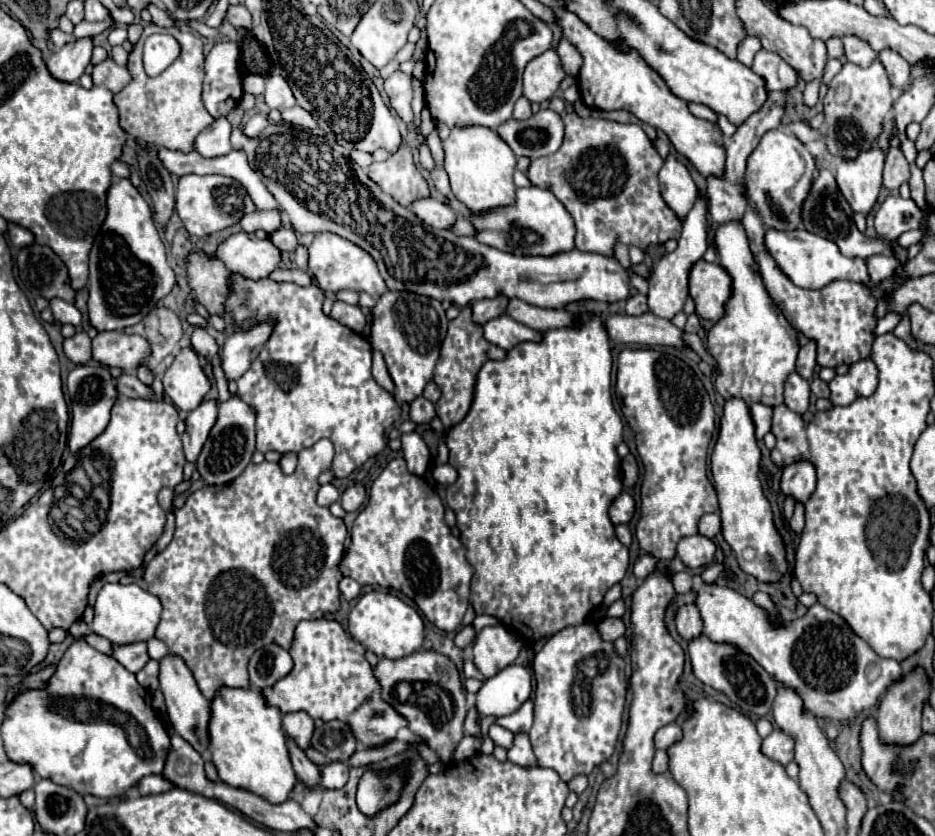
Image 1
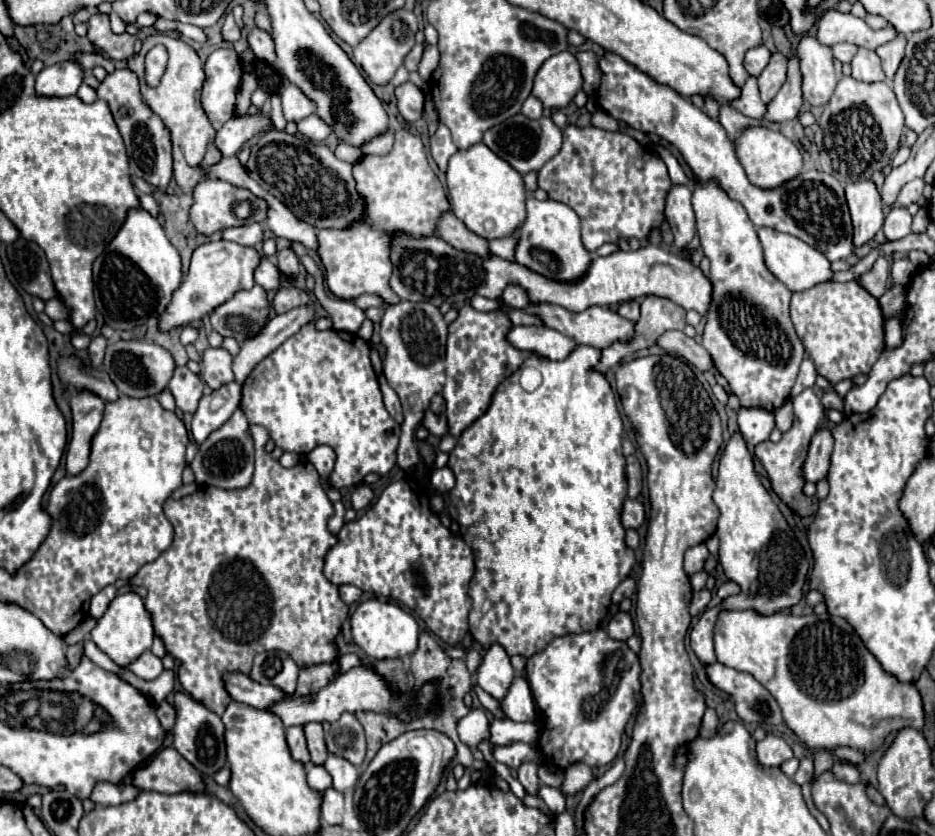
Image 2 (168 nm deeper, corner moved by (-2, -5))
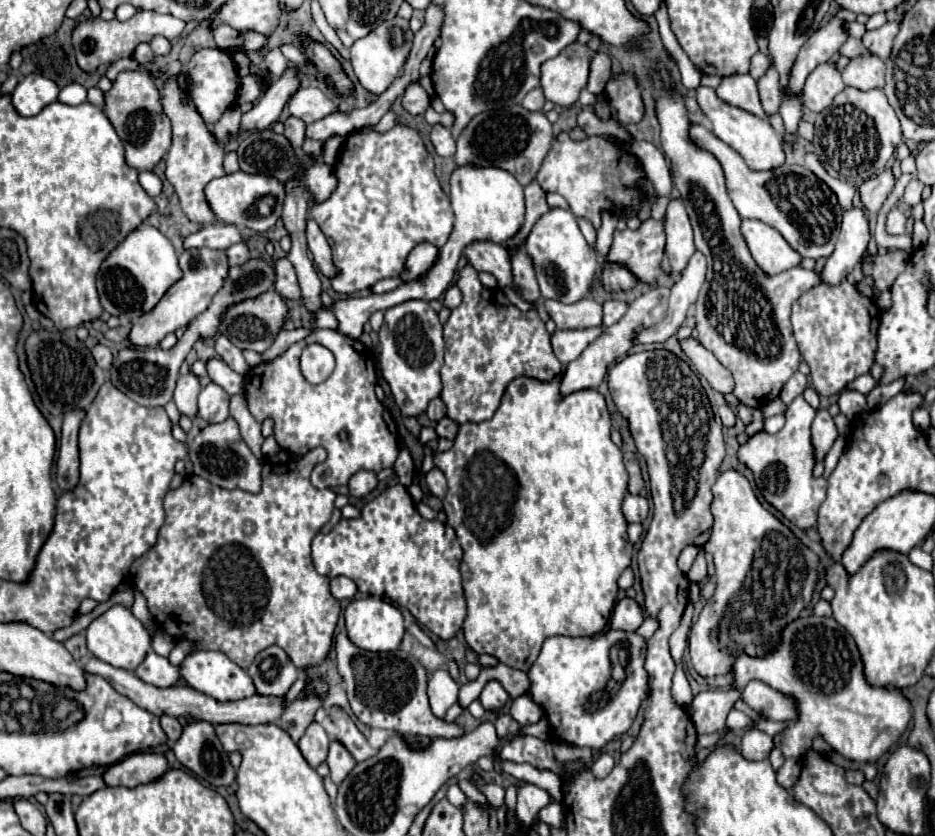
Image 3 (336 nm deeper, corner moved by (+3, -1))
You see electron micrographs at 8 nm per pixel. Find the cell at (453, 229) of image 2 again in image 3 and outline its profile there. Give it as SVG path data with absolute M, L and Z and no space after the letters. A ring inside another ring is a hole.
M476 241L464 249L464 255L476 271L486 271L494 275L500 289L514 287L514 275L506 247L490 241Z

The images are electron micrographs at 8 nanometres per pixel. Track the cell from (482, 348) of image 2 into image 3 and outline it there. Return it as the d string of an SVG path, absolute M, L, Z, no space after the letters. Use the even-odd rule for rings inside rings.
M472 265L460 269L456 285L462 291L462 303L452 309L452 315L444 325L444 389L440 397L446 403L452 421L480 423L492 419L512 379L532 377L538 381L552 381L560 373L562 363L556 359L550 333L536 311L520 311L508 301L500 287L484 287Z

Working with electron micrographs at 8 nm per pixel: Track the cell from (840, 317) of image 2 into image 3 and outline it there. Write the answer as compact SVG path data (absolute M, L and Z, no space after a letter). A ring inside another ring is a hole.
M842 281L840 285L816 285L808 293L804 293L792 307L792 327L794 337L798 343L798 349L804 357L804 361L810 367L810 377L814 383L814 389L820 395L838 395L846 389L850 381L870 371L874 363L876 353L876 333L878 333L878 307L872 305L868 297L864 297L854 285L848 281Z

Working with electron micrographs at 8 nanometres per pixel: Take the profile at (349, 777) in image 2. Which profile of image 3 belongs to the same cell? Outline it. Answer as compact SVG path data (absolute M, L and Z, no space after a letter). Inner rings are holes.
M330 741L330 753L326 759L328 767L330 767L330 777L336 785L340 785L340 781L344 781L344 777L354 769L356 761L350 755L350 751L340 743L340 741Z

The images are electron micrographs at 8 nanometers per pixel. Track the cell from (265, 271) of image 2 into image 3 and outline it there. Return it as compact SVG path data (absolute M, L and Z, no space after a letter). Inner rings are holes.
M236 243L232 247L226 249L226 257L228 257L228 265L240 265L244 261L248 261L248 247L246 243Z

